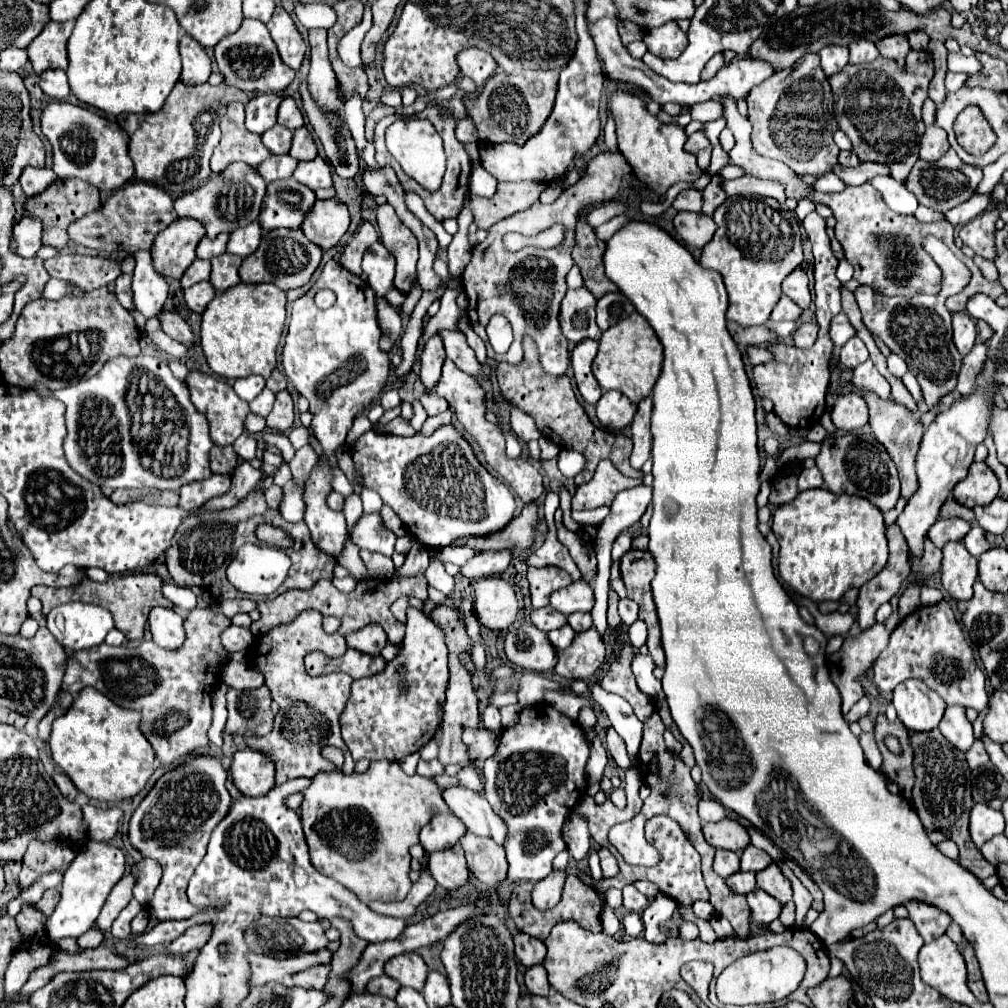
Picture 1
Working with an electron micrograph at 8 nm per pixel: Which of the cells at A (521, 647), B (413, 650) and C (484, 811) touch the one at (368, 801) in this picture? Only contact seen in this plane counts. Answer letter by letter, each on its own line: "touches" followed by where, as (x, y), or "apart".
A: apart
B: touches (384, 759)
C: touches (444, 800)

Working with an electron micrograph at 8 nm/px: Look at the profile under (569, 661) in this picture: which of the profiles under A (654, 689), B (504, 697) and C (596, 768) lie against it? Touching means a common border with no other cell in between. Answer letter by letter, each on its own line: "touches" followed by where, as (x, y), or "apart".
A: apart
B: apart
C: apart

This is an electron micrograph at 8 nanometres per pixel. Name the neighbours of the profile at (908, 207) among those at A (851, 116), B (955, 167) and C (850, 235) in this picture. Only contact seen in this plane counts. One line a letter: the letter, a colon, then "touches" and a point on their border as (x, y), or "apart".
A: touches (895, 179)
B: touches (911, 192)
C: touches (886, 204)

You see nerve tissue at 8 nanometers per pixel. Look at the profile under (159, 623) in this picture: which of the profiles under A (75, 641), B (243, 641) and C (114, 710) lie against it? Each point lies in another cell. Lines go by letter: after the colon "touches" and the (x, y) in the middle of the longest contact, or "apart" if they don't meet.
A: apart
B: apart
C: apart

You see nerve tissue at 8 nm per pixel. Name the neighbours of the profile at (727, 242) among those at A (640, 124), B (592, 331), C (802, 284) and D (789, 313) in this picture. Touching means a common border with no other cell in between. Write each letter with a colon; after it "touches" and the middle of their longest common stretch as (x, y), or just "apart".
A: apart
B: apart
C: touches (787, 276)
D: touches (774, 306)

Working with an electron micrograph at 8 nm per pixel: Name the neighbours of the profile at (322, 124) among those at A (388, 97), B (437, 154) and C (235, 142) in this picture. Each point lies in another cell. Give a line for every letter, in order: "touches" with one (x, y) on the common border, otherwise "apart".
A: apart
B: apart
C: apart

